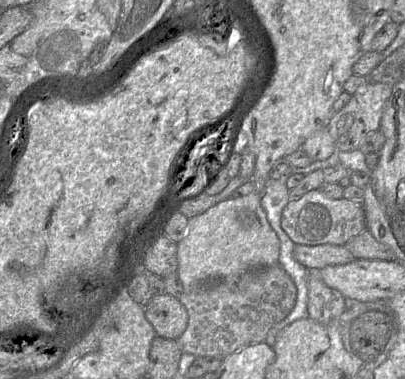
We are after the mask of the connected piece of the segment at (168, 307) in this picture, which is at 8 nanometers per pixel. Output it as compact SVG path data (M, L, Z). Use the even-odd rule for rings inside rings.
M167 293L153 296L144 311L157 336L177 340L187 328L186 308Z

